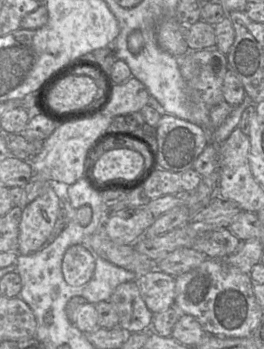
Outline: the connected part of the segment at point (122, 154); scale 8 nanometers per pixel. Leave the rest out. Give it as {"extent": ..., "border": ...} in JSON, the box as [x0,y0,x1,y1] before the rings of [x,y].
{"extent":[94,148,146,180],"border":[[[129,148],[111,149],[98,160],[94,176],[98,180],[122,178],[134,180],[146,165],[143,155]]]}

